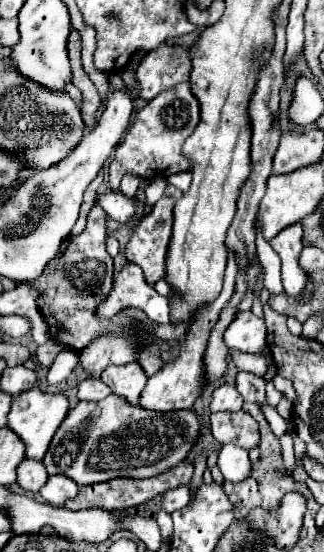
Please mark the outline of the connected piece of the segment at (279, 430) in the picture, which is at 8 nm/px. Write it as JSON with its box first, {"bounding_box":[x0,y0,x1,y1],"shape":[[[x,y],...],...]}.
{"bounding_box":[267,414,287,438],"shape":[[[279,414],[267,416],[267,422],[269,422],[269,426],[271,426],[271,430],[273,430],[273,434],[275,434],[277,438],[281,438],[281,436],[287,432],[287,422],[285,422]]]}

